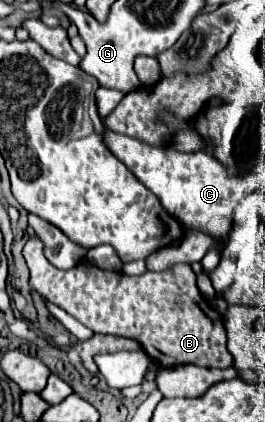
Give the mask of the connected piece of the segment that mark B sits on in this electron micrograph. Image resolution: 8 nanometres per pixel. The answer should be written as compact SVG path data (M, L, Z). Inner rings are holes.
M30 238L22 254L30 268L30 284L34 290L62 306L94 334L132 338L146 354L150 350L150 356L164 368L194 364L224 370L234 364L234 358L226 348L222 316L198 292L196 274L190 264L174 264L162 272L146 272L142 276L126 276L110 270L100 272L98 268L94 268L94 274L82 262L76 268L58 270L44 258L42 242L38 238Z

